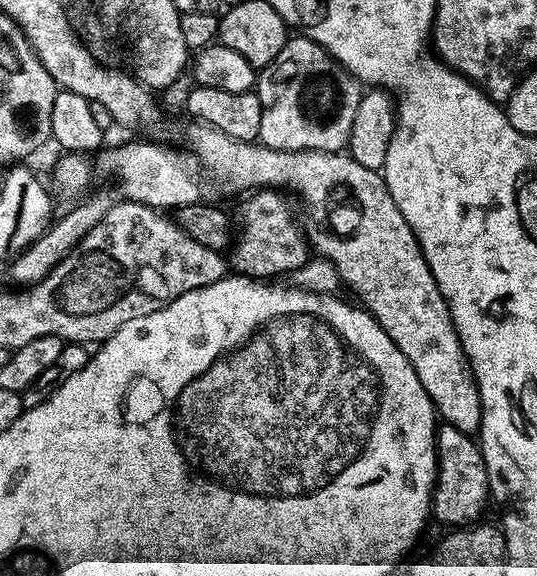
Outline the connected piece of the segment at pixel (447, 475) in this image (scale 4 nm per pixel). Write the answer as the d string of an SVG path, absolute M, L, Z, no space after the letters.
M441 424L436 431L436 486L432 488L431 516L436 517L448 527L467 527L477 524L484 513L484 508L490 505L488 492L488 476L486 475L486 463L480 450L477 438L471 433L458 431L458 427Z

